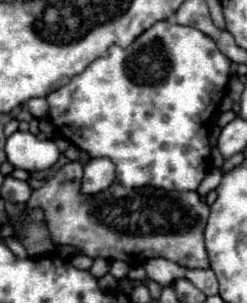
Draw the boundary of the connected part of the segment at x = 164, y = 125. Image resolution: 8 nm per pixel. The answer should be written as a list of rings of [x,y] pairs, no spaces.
[[[160,20],[130,46],[112,46],[108,56],[94,60],[82,74],[74,76],[46,100],[58,134],[92,158],[110,158],[116,164],[116,180],[122,182],[122,186],[196,190],[210,164],[208,122],[212,118],[212,106],[216,104],[216,96],[226,88],[228,76],[230,60],[218,50],[210,36],[192,26]]]

